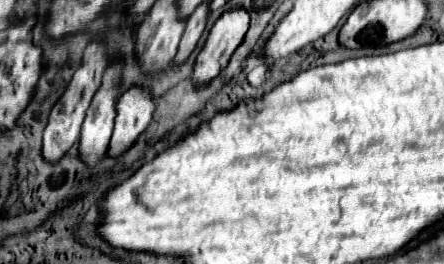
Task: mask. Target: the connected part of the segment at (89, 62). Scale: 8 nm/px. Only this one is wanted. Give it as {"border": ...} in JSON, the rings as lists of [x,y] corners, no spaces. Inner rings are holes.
{"border":[[[89,45],[85,51],[85,57],[83,57],[83,65],[75,71],[67,91],[63,93],[63,97],[59,99],[59,103],[53,107],[53,111],[49,115],[49,125],[43,133],[43,157],[49,163],[57,163],[79,141],[79,131],[81,131],[81,123],[85,119],[85,111],[87,111],[95,91],[101,85],[105,67],[107,67],[107,59],[103,55],[103,49],[97,45]]]}

